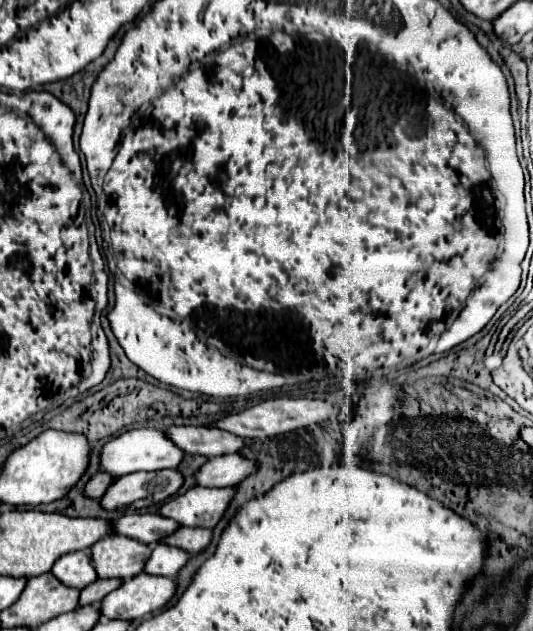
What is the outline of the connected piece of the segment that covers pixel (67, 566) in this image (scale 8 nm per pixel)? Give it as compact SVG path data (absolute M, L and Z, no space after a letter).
M74 551L74 553L66 553L64 557L60 557L54 567L52 573L70 587L78 587L84 589L90 583L94 583L94 579L98 579L92 557L88 551Z

